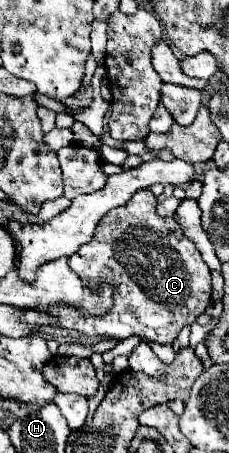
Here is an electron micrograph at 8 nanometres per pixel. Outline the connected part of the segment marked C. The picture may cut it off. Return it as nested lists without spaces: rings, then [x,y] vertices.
[[[142,189],[142,191],[134,193],[134,197],[124,207],[112,209],[98,223],[98,229],[90,243],[82,245],[80,251],[76,251],[72,257],[68,257],[70,269],[84,281],[86,287],[90,287],[94,291],[104,283],[114,287],[114,295],[112,295],[114,305],[104,317],[86,315],[86,313],[80,313],[78,309],[72,309],[66,305],[50,305],[50,307],[34,307],[34,309],[56,317],[58,321],[54,323],[54,327],[74,329],[74,331],[80,331],[90,337],[102,335],[102,337],[112,337],[112,339],[126,339],[126,337],[138,335],[138,337],[146,337],[154,343],[172,345],[172,341],[178,337],[180,329],[184,325],[194,323],[204,313],[204,309],[210,305],[212,285],[210,285],[210,269],[202,261],[198,247],[184,235],[176,217],[160,217],[156,213],[156,205],[158,205],[158,201],[152,191]]]

